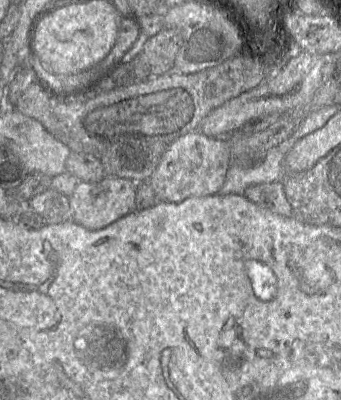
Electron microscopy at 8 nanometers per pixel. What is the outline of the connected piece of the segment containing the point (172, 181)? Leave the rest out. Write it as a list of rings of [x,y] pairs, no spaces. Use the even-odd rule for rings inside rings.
[[[194,130],[171,143],[149,182],[158,201],[180,202],[189,197],[214,195],[221,189],[230,165],[231,151],[225,138],[212,138]]]

